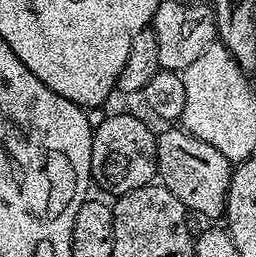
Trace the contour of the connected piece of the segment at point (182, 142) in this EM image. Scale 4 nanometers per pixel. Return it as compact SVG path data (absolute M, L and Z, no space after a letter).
M182 129L176 131L159 131L156 145L156 165L158 178L162 186L167 187L187 207L188 212L204 215L207 221L224 214L227 209L227 194L231 184L233 165L213 145L205 145L205 141L194 139Z

